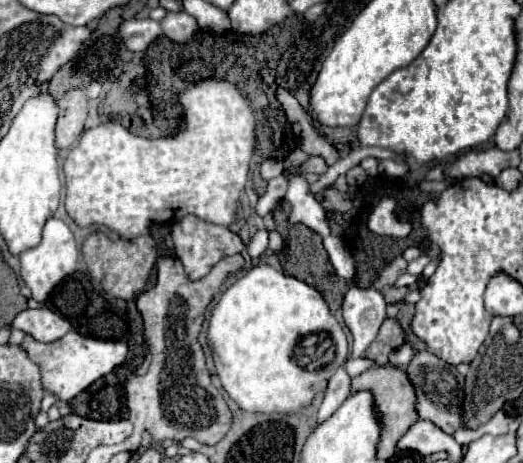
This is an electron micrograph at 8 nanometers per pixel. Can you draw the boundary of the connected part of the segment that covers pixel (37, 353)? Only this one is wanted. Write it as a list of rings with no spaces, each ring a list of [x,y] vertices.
[[[69,331],[55,343],[39,343],[33,337],[25,337],[21,347],[29,353],[29,357],[41,367],[43,387],[55,393],[63,401],[71,401],[75,395],[85,391],[97,379],[109,375],[115,367],[123,365],[129,359],[129,349],[121,341],[105,341],[95,337],[83,337],[77,331]]]

